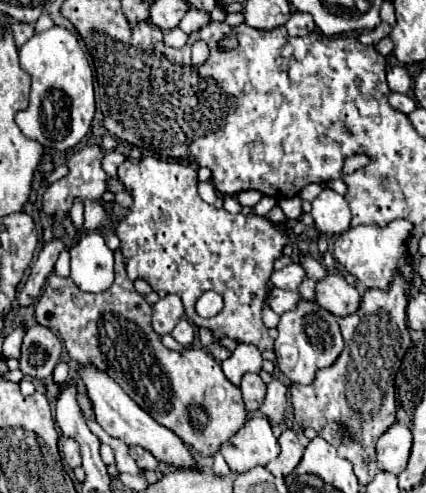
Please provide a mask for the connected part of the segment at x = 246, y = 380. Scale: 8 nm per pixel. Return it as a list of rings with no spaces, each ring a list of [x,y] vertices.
[[[244,374],[242,382],[240,382],[240,390],[244,396],[244,404],[248,412],[256,412],[266,396],[266,384],[262,382],[262,378],[258,374]]]

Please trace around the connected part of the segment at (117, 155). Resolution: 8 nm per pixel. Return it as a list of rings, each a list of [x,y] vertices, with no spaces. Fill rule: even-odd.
[[[108,150],[106,156],[104,156],[104,170],[114,178],[116,176],[116,168],[126,160],[126,156],[122,152],[116,152],[116,150]]]

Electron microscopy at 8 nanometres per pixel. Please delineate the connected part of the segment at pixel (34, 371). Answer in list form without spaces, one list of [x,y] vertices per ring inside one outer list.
[[[46,326],[28,328],[20,354],[20,370],[34,380],[44,380],[52,376],[54,366],[62,354],[62,342]]]

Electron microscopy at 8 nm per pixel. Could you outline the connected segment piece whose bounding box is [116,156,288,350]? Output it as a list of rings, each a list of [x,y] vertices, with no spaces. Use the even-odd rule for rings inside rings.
[[[156,156],[144,160],[126,160],[118,168],[118,178],[130,190],[134,206],[130,214],[118,224],[116,236],[122,242],[124,266],[130,280],[144,278],[158,296],[178,294],[184,302],[186,316],[196,326],[212,330],[214,338],[232,338],[240,344],[254,344],[258,350],[272,350],[278,330],[266,328],[262,322],[262,306],[266,300],[268,280],[274,272],[274,260],[282,256],[282,248],[288,236],[280,234],[266,218],[256,214],[230,214],[224,208],[218,210],[206,204],[196,192],[196,170],[190,164],[178,160],[160,160]],[[206,290],[214,290],[224,298],[224,310],[214,318],[200,318],[194,310],[194,302]]]

